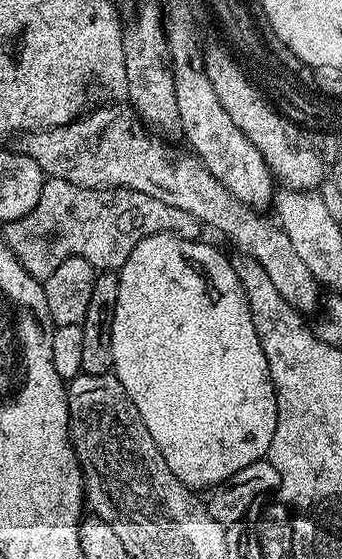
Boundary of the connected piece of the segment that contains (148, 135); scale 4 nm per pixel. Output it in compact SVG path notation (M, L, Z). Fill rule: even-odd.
M126 107L99 108L92 116L80 115L69 124L22 133L18 137L18 151L33 158L37 166L41 166L44 177L68 180L86 188L132 188L149 194L149 198L161 198L161 202L177 206L177 210L189 210L189 214L196 216L208 229L216 228L221 235L228 236L240 248L240 253L258 261L272 279L273 286L277 286L281 298L289 301L298 312L310 314L318 304L320 307L321 285L297 255L297 250L293 250L289 234L285 234L270 215L267 217L262 211L233 198L233 194L209 174L198 156L167 148L163 141L166 139L148 128L134 107Z

